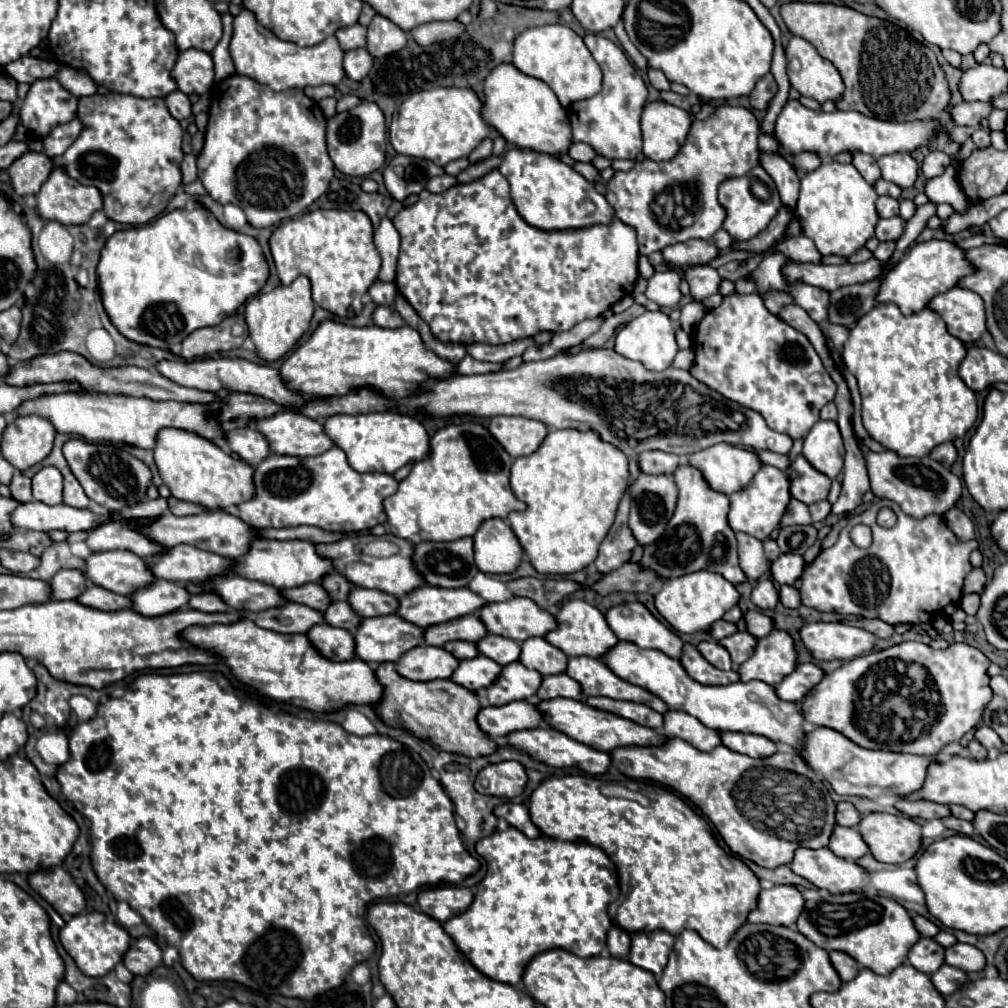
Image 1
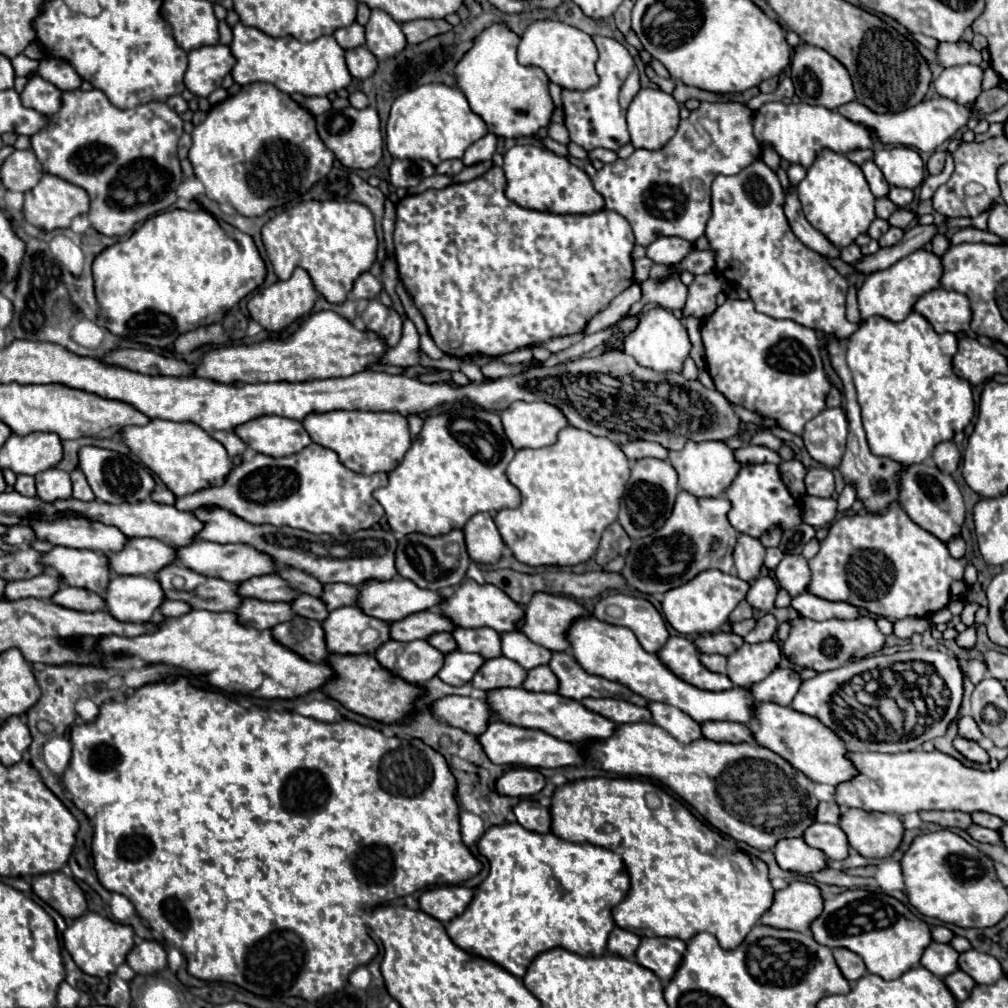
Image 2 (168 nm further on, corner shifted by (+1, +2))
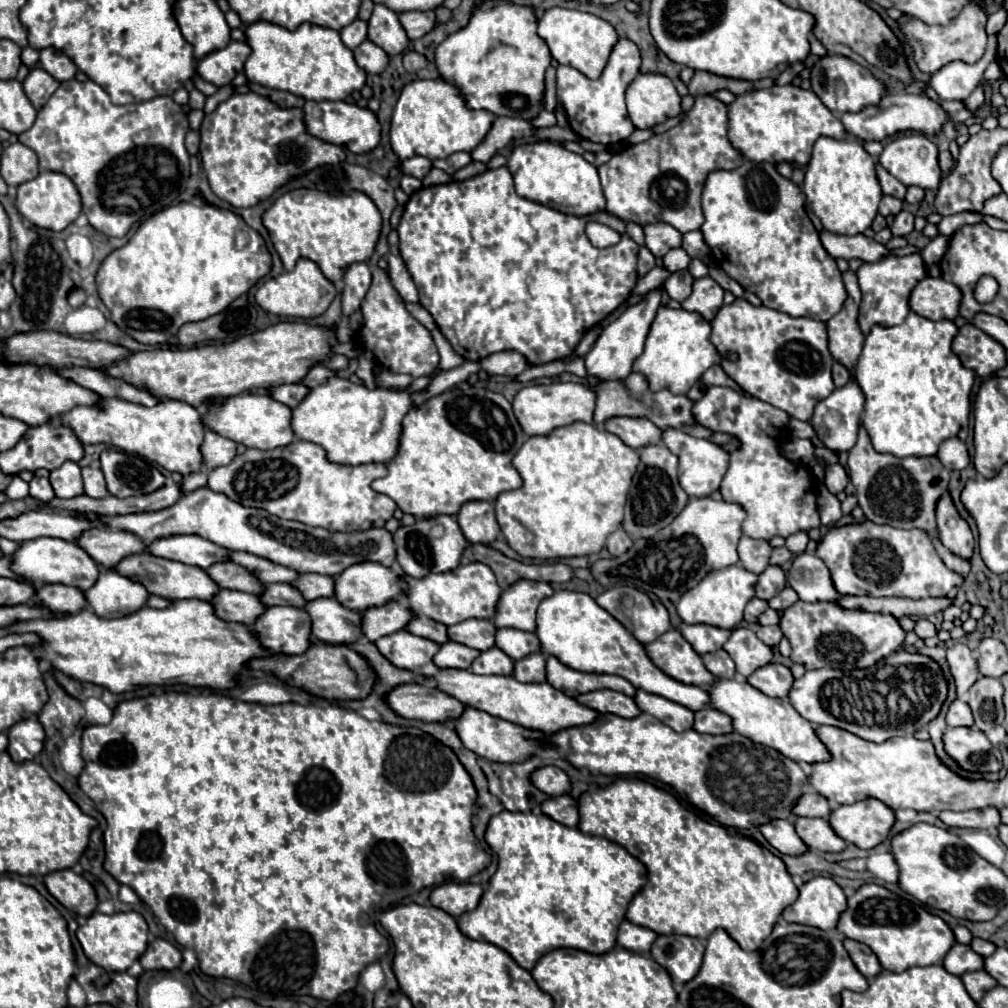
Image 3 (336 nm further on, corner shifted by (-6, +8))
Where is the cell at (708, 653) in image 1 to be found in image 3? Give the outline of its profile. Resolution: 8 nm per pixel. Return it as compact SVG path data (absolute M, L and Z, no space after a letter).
M716 650L716 652L704 654L702 660L704 660L704 666L718 678L734 678L734 674L736 674L734 662L726 650Z

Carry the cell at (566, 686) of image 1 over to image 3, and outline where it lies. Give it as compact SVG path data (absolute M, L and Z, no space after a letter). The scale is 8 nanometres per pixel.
M530 654L528 658L522 658L514 664L514 678L518 682L544 682L544 662L546 658L542 654Z

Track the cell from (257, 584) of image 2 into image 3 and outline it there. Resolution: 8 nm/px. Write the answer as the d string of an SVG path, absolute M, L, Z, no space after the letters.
M234 562L214 564L206 572L210 574L210 578L216 584L220 584L222 588L228 588L228 590L260 594L260 586L264 586L262 582L256 582L254 574L248 574L248 570L244 570L244 566L236 566Z

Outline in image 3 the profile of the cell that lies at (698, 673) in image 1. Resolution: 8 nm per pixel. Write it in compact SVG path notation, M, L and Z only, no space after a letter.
M668 630L658 640L646 644L646 652L662 672L684 684L712 686L718 682L714 674L708 674L700 654L678 630Z

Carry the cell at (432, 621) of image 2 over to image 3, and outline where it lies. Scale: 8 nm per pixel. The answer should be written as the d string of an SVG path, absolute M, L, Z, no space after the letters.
M406 600L390 602L382 608L370 608L362 612L362 632L374 642L380 636L388 636L398 630L404 630L412 618L414 614L408 614Z

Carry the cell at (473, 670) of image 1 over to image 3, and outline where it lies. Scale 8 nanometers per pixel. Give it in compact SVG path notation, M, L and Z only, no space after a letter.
M446 642L440 646L438 654L434 656L434 664L438 668L454 668L454 670L470 670L474 658L480 652L474 648L468 648L458 642Z

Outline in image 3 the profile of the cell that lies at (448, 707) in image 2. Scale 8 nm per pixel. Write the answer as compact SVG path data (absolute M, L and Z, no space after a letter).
M404 684L388 694L390 708L404 716L424 722L452 722L464 704L430 684Z

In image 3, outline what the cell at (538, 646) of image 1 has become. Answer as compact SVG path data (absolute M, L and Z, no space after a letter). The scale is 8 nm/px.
M504 628L496 632L496 646L500 650L504 650L512 660L520 660L526 658L528 654L540 652L540 640L536 634L524 632L524 630L512 630L512 628Z

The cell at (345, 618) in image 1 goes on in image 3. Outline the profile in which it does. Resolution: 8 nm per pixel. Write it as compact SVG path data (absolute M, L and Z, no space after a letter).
M270 584L270 586L266 586L264 594L260 594L260 598L266 606L304 608L308 604L308 600L292 584Z

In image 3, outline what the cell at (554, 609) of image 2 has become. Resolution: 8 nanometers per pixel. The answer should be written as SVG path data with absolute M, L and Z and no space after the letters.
M520 580L502 592L494 624L498 628L518 628L524 632L536 632L536 610L540 602L552 596L554 590L548 582Z

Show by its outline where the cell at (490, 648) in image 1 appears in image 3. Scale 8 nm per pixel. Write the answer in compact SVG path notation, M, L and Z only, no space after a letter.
M464 620L460 624L448 626L450 640L476 648L490 650L496 646L496 626L490 620Z

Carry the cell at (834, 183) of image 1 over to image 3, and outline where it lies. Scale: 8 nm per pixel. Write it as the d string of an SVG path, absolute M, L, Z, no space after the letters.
M818 138L814 144L812 160L806 166L806 178L802 184L806 200L814 214L820 218L822 226L834 234L856 236L870 228L878 214L878 204L882 198L880 184L876 180L872 156L852 138L834 140Z

